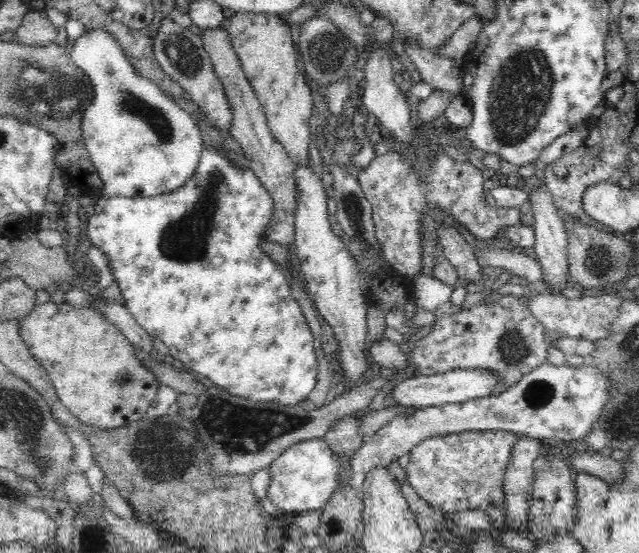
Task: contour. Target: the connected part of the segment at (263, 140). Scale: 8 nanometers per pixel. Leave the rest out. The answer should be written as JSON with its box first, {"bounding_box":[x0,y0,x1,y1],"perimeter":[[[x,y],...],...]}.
{"bounding_box":[202,26,297,249],"perimeter":[[[222,26],[213,28],[213,30],[203,30],[202,40],[203,47],[213,62],[214,71],[222,82],[227,100],[231,105],[233,123],[229,135],[239,142],[250,160],[251,169],[273,197],[273,218],[265,232],[266,240],[292,249],[295,242],[295,208],[297,208],[296,164],[287,154],[283,145],[272,135],[263,107],[245,71],[243,71],[243,67],[241,67],[241,62],[233,49],[227,30],[224,30]]]}

